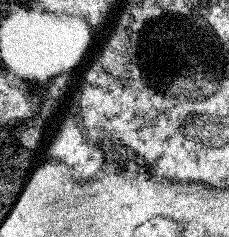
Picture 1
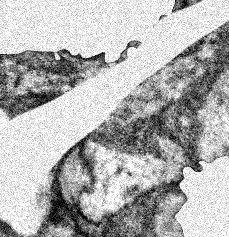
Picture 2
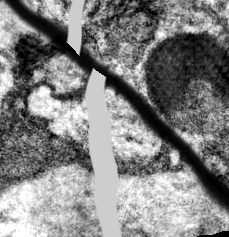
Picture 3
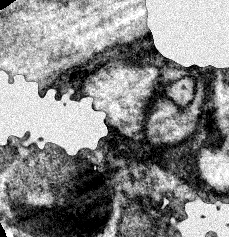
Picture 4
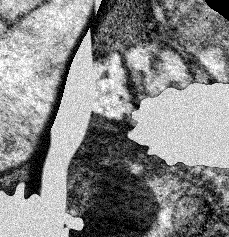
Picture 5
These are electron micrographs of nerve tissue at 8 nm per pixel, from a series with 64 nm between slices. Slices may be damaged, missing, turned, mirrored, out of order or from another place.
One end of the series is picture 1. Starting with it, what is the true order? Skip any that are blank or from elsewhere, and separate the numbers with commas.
1, 2, 3, 4, 5

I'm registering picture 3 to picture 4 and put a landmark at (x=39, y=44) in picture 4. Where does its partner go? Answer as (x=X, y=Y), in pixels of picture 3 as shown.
(x=177, y=200)

